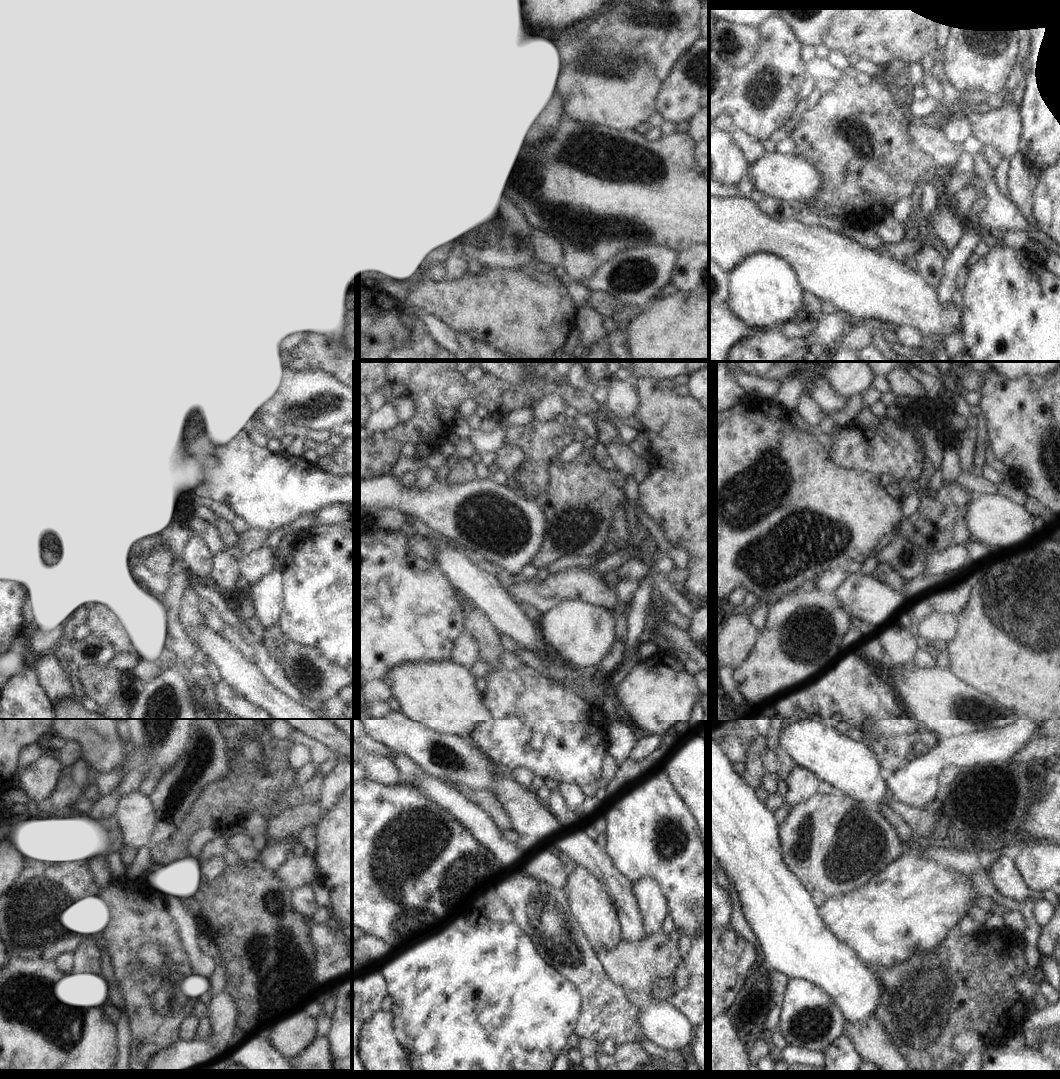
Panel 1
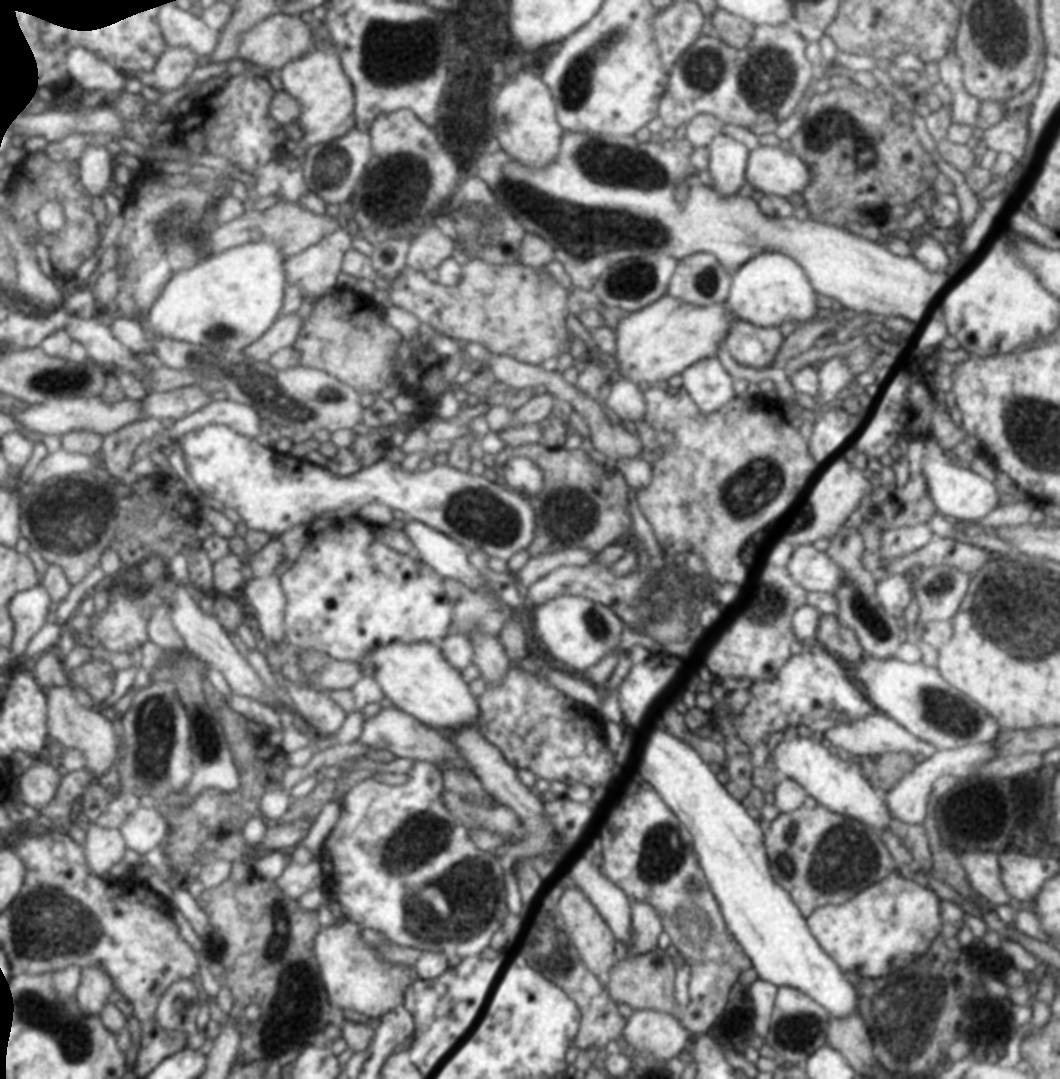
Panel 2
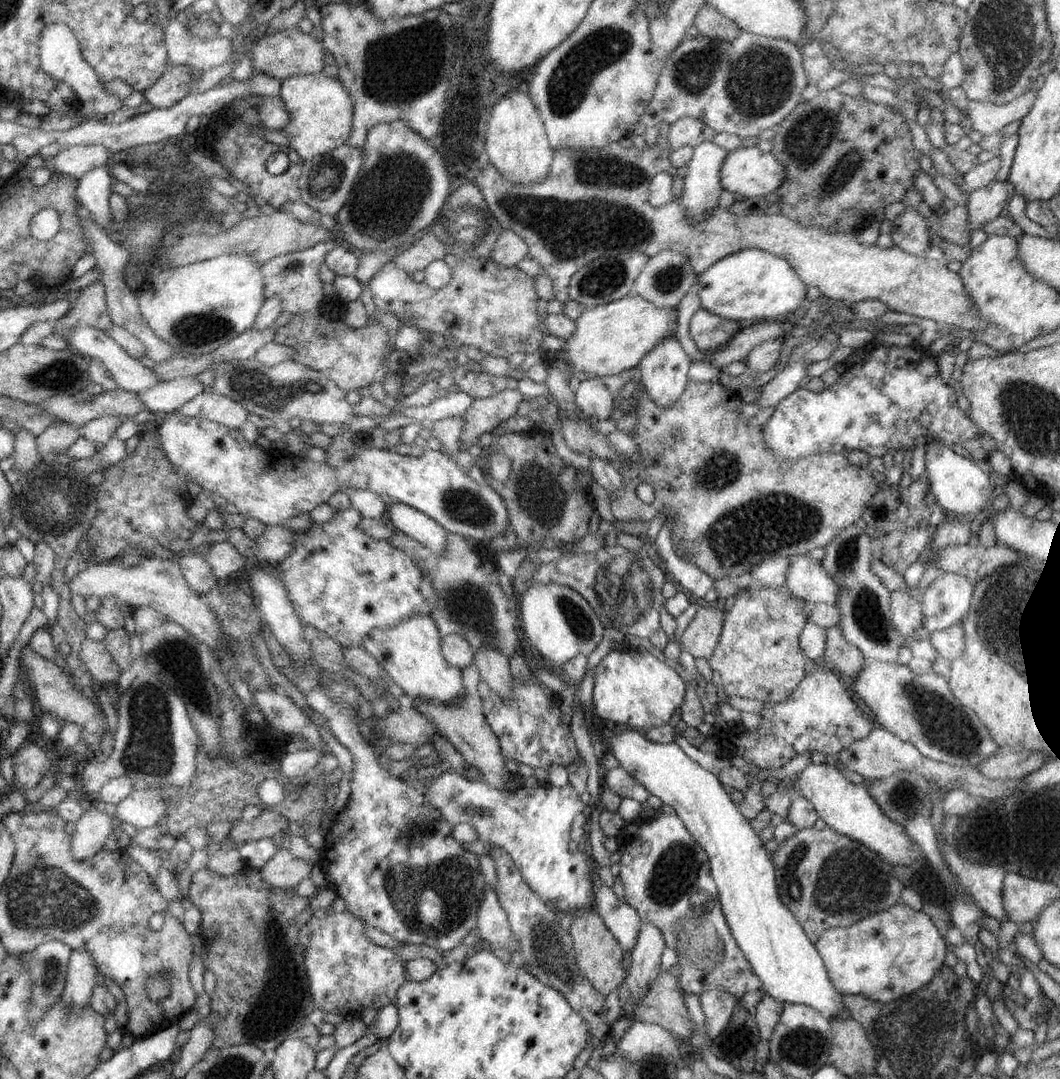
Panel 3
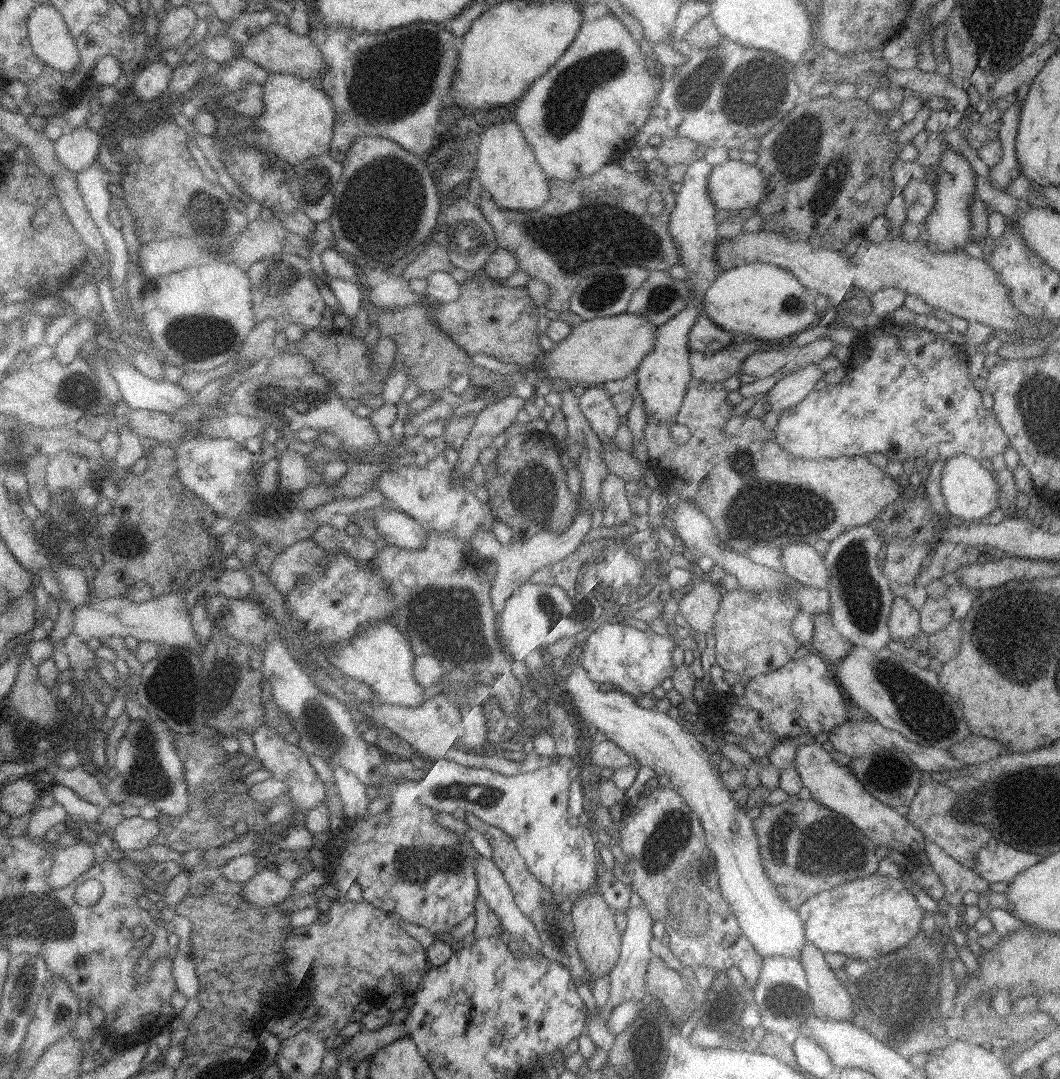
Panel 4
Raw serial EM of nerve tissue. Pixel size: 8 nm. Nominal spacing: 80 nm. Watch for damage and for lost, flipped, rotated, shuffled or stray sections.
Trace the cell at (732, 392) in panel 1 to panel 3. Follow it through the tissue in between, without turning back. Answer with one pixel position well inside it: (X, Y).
(664, 370)

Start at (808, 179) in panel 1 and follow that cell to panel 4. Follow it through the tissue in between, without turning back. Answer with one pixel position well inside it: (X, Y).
(737, 187)

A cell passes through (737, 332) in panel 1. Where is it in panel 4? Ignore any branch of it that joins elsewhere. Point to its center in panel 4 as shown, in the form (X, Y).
(600, 350)

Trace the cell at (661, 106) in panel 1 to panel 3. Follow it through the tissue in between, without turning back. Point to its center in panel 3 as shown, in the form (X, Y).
(744, 86)

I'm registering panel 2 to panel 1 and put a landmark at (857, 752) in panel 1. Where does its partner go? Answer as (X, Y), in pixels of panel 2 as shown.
(847, 765)

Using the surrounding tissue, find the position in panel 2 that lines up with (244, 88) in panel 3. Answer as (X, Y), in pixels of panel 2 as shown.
(240, 75)

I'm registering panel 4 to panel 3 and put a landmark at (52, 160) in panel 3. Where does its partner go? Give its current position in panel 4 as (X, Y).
(46, 148)

